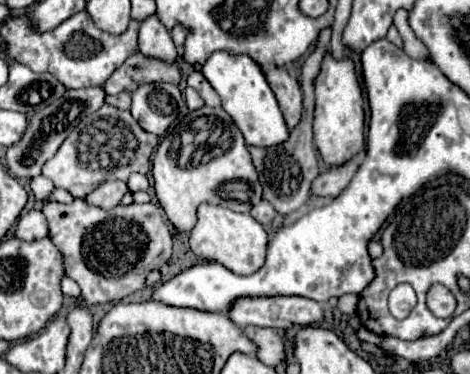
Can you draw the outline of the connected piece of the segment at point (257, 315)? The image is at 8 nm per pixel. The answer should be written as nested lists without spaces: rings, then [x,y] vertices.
[[[262,297],[238,299],[226,313],[238,327],[258,325],[274,329],[290,329],[292,325],[316,325],[324,319],[320,305],[306,297]]]

